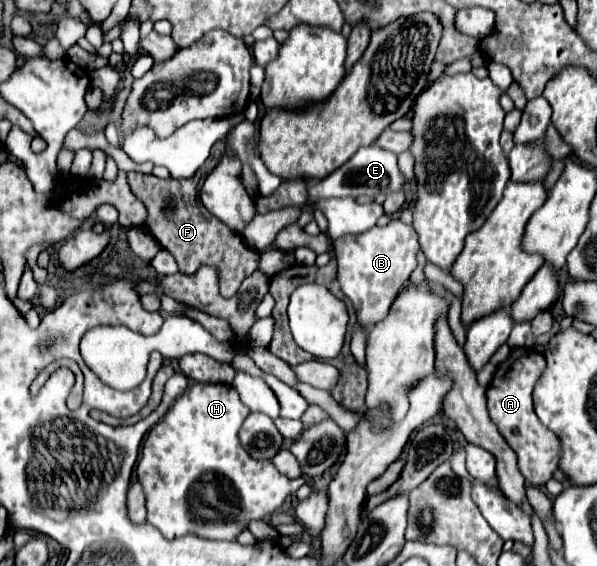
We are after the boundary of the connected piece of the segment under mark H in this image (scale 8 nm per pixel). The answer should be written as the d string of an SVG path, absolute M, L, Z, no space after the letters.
M193 382L173 402L167 414L147 434L137 464L137 478L147 496L147 520L167 538L197 534L211 540L235 540L251 520L273 514L289 494L295 494L305 478L295 480L279 474L267 460L253 460L239 442L239 428L247 418L249 408L241 402L237 390L227 384L201 384Z

